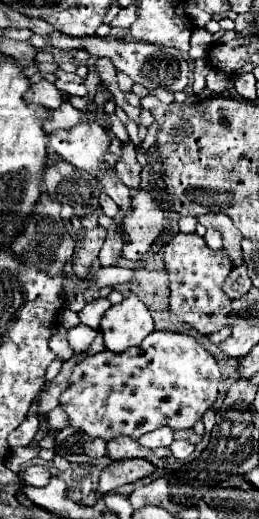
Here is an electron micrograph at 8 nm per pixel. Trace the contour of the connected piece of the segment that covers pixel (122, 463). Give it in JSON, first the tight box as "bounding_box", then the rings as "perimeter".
{"bounding_box":[98,458,154,496],"perimeter":[[[134,458],[134,460],[118,460],[108,464],[102,474],[100,474],[100,484],[98,484],[98,494],[104,496],[112,492],[118,486],[132,484],[136,480],[142,480],[154,472],[154,466],[148,460]]]}

